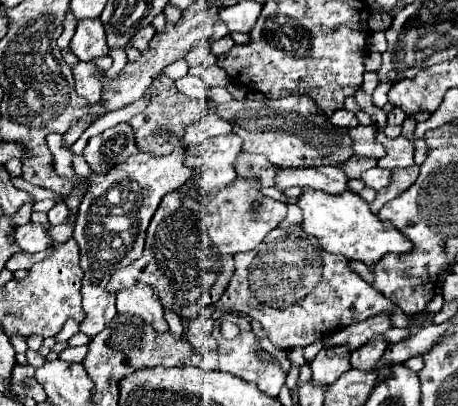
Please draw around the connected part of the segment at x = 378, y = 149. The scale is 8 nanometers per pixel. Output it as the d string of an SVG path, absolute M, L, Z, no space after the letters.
M374 139L372 141L354 141L352 151L354 151L356 157L374 157L374 159L380 159L384 155L384 147L380 143L376 143Z

